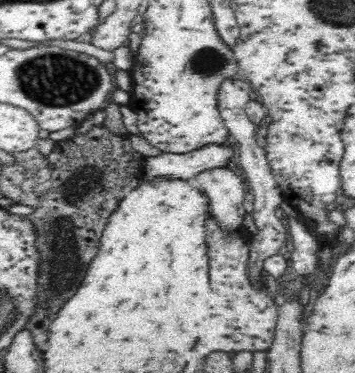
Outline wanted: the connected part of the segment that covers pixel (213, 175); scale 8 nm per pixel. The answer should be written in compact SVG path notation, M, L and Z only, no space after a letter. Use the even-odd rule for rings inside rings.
M229 168L201 171L193 182L210 201L210 211L222 231L240 231L243 227L245 188L243 181Z

